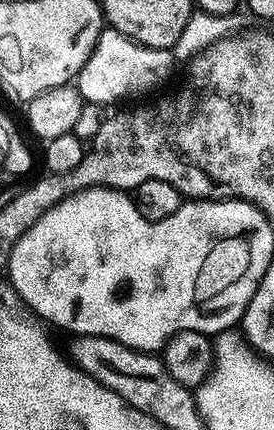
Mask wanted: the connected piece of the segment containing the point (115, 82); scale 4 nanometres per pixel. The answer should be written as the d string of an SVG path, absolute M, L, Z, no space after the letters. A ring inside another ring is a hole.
M105 28L99 33L97 44L87 63L81 68L77 85L84 103L104 104L119 102L122 98L135 98L155 90L177 66L177 59L171 50L158 50L142 46L121 32Z

